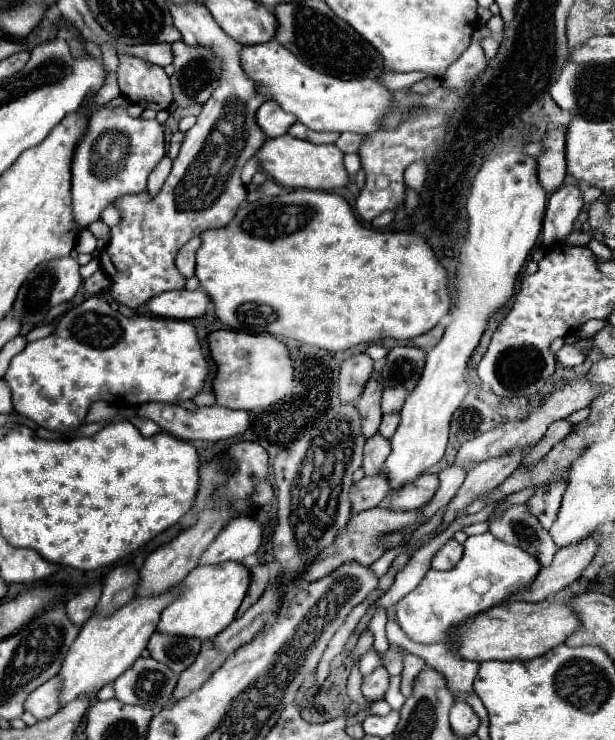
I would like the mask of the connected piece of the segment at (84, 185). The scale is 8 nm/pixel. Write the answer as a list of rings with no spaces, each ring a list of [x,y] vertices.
[[[123,99],[119,107],[101,107],[89,119],[87,131],[75,147],[71,161],[71,195],[73,215],[81,227],[97,221],[101,211],[109,207],[119,195],[139,193],[147,189],[147,177],[165,155],[163,127],[153,119],[135,119],[127,113],[129,101]]]

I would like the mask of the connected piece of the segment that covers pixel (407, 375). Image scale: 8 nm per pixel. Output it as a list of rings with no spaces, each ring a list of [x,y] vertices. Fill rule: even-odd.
[[[393,347],[377,375],[383,385],[383,415],[401,411],[407,395],[415,389],[425,365],[425,351],[419,347]]]

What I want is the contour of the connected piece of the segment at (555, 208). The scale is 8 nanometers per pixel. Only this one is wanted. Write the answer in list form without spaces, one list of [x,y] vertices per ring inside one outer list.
[[[561,185],[549,197],[549,205],[543,219],[543,245],[553,245],[555,241],[565,241],[573,231],[573,223],[583,209],[583,193],[579,185]]]

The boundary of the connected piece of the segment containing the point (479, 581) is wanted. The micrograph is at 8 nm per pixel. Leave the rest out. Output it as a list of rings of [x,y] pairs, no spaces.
[[[491,533],[469,536],[463,547],[461,561],[453,569],[449,569],[449,571],[429,569],[427,575],[423,577],[423,581],[397,603],[397,621],[409,639],[413,639],[417,643],[437,643],[437,641],[445,639],[445,635],[449,633],[449,629],[455,623],[461,623],[467,617],[471,617],[479,611],[485,611],[489,607],[495,607],[495,605],[507,601],[511,595],[517,595],[517,593],[523,593],[525,589],[529,589],[529,585],[535,581],[535,577],[541,569],[539,561],[535,561],[529,553],[525,553],[523,549],[517,549],[515,545],[497,541],[495,537],[491,537]]]

